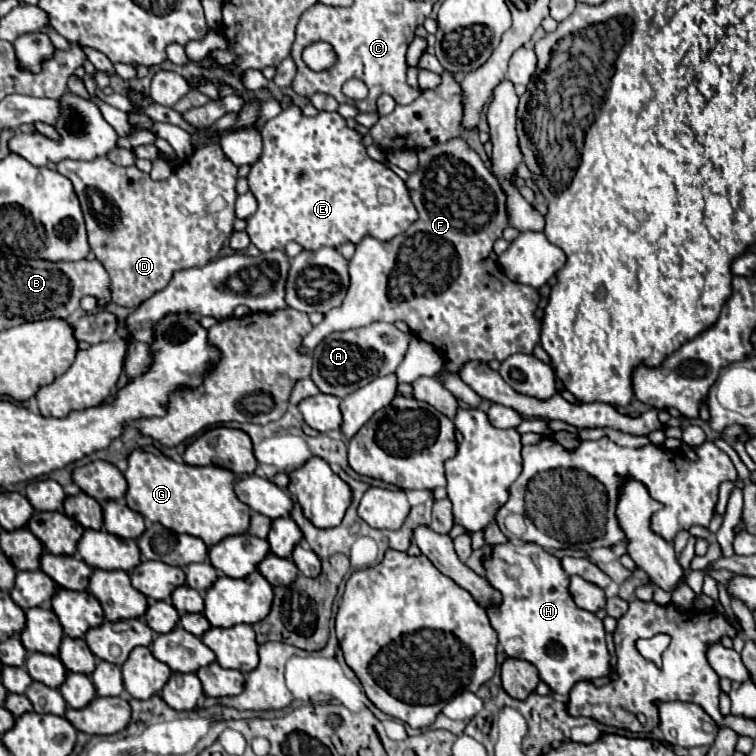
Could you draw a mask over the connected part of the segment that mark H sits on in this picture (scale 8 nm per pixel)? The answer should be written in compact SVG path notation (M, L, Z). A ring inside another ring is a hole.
M507 542L497 544L495 550L483 558L483 566L485 578L503 594L501 606L487 608L487 614L507 656L535 664L539 678L551 692L563 696L567 696L579 680L595 680L607 674L617 678L609 668L603 622L593 612L575 606L567 590L569 578L555 556L541 546Z

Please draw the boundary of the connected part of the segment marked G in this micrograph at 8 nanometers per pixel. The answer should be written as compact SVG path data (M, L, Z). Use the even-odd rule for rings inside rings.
M137 448L127 456L127 470L123 472L127 480L127 492L125 492L125 502L131 510L143 514L151 522L161 522L165 528L181 534L191 534L201 538L207 546L217 544L219 540L235 534L245 534L249 528L249 506L245 506L235 494L233 494L233 482L235 474L219 468L219 466L189 466L189 464L179 464L171 458L167 458L163 452L155 450L143 450Z

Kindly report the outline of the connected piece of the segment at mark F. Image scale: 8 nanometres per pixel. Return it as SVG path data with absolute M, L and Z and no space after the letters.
M451 138L443 144L423 148L417 152L417 156L419 168L409 174L405 186L409 190L411 202L419 212L419 218L409 226L405 234L399 234L387 242L373 236L365 236L357 244L357 250L349 260L351 286L345 296L345 302L339 308L329 310L325 314L325 320L303 338L303 348L313 350L331 332L361 328L377 320L403 320L417 338L431 342L439 352L443 352L443 370L449 374L459 374L469 360L479 360L487 364L489 360L501 362L515 352L531 354L533 348L539 344L541 334L541 322L535 318L539 294L531 286L511 282L501 272L497 262L489 258L495 240L501 238L503 228L509 224L507 196L499 180L493 176L493 172L489 172L479 154L463 138Z

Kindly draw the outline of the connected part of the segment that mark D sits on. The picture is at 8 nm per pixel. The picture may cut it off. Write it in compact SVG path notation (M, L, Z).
M217 136L205 140L201 148L195 148L193 156L187 162L183 162L183 166L175 168L173 174L163 182L151 180L149 174L141 172L135 164L127 168L115 166L105 156L95 158L91 162L65 160L57 164L57 172L61 172L73 182L73 188L79 196L85 214L91 252L105 266L111 278L113 304L137 308L155 292L163 290L177 270L205 266L219 254L223 242L233 232L237 198L235 184L239 178L237 170L239 168L223 154Z

